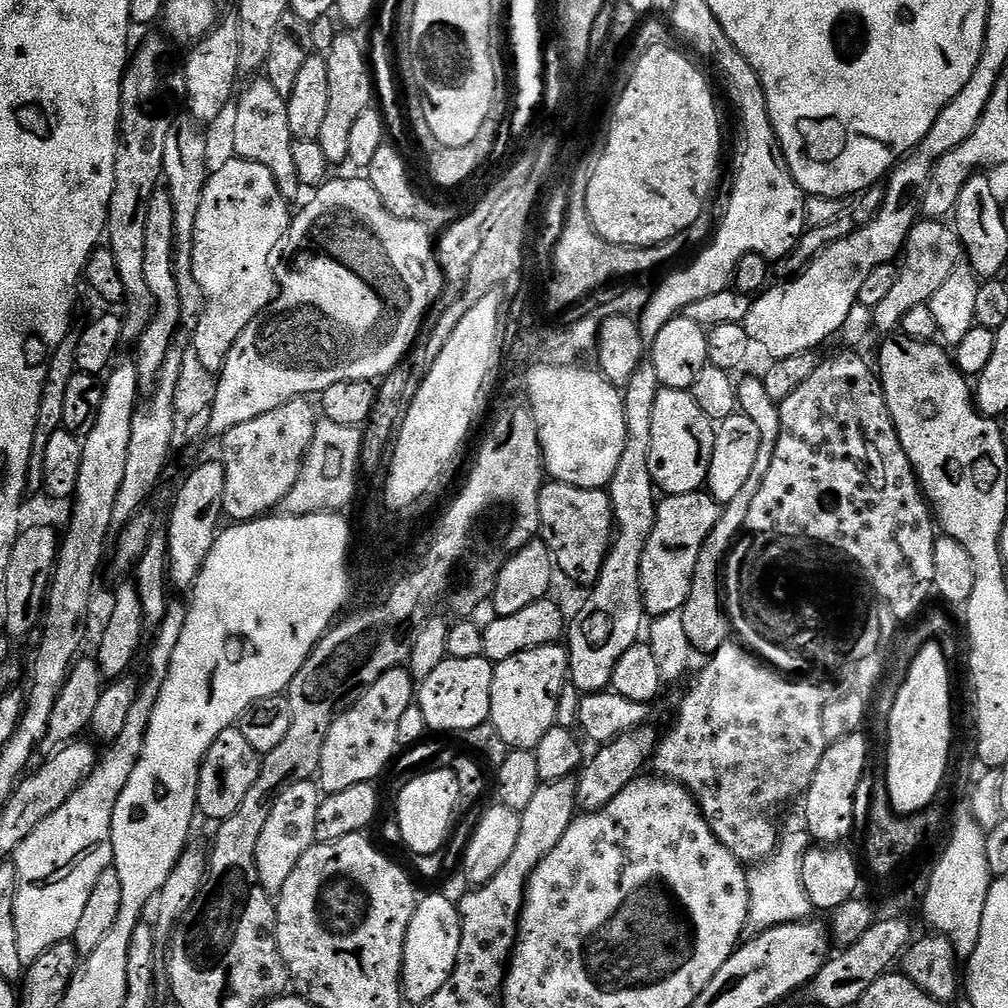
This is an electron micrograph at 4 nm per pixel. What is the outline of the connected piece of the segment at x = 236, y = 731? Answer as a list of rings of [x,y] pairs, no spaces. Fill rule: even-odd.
[[[233,726],[222,730],[218,738],[206,750],[204,761],[200,763],[200,781],[198,782],[198,798],[196,806],[201,817],[208,820],[223,822],[228,820],[242,806],[246,793],[250,791],[250,786],[254,786],[260,773],[260,762],[262,756],[246,742],[246,737],[238,726]]]

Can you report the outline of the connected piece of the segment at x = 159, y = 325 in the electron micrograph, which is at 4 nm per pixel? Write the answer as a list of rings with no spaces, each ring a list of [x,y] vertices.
[[[166,190],[153,192],[142,213],[144,218],[144,234],[146,238],[144,254],[144,273],[146,286],[150,286],[150,294],[156,303],[156,315],[153,316],[150,326],[142,334],[142,338],[135,345],[134,359],[136,370],[140,375],[141,389],[148,390],[157,383],[161,366],[168,356],[168,349],[173,345],[176,331],[181,331],[180,323],[180,293],[181,285],[176,285],[172,277],[172,244],[174,245],[176,223],[174,222],[172,199]]]

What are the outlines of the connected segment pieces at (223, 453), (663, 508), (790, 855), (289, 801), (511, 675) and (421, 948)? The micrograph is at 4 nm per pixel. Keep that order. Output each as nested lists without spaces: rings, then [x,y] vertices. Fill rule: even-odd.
[[[307,399],[288,400],[278,410],[270,410],[266,414],[258,414],[258,418],[250,418],[250,422],[242,422],[242,426],[234,426],[219,441],[219,463],[224,465],[224,489],[220,499],[220,508],[229,516],[229,521],[243,522],[259,520],[273,510],[283,505],[294,482],[298,480],[300,467],[304,463],[304,455],[316,429],[318,412],[315,407],[308,405]]]
[[[707,490],[664,496],[657,503],[654,530],[650,530],[650,538],[646,542],[646,550],[642,550],[642,562],[640,563],[640,585],[642,586],[644,611],[649,617],[655,618],[683,609],[686,598],[690,594],[694,570],[698,566],[698,554],[706,542],[708,532],[714,530],[714,522],[718,522],[721,507],[722,505]]]
[[[797,822],[783,829],[780,842],[767,858],[747,869],[748,889],[750,890],[750,910],[744,927],[744,936],[751,938],[783,924],[797,924],[813,915],[810,894],[802,886],[802,862],[810,847],[808,829]]]
[[[303,780],[282,790],[280,797],[273,802],[256,847],[258,878],[268,893],[280,893],[282,886],[286,886],[286,878],[290,878],[294,866],[298,866],[302,854],[306,854],[306,850],[310,850],[312,845],[317,843],[314,826],[318,822],[321,799],[319,787],[312,780]]]
[[[563,643],[520,652],[494,667],[490,722],[512,750],[535,750],[546,730],[557,727],[556,711],[562,686],[569,683],[568,649]]]
[[[428,896],[417,903],[406,930],[400,975],[400,986],[409,1005],[423,1006],[438,994],[438,990],[442,990],[442,986],[446,986],[446,978],[454,974],[454,962],[458,962],[461,938],[460,909],[453,901],[451,904],[444,896]]]

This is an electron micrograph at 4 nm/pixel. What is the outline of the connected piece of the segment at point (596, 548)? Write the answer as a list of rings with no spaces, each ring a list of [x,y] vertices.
[[[548,482],[540,490],[538,514],[539,539],[550,550],[553,565],[558,569],[559,575],[561,572],[566,579],[573,580],[576,584],[595,584],[614,531],[612,503],[607,491]]]

